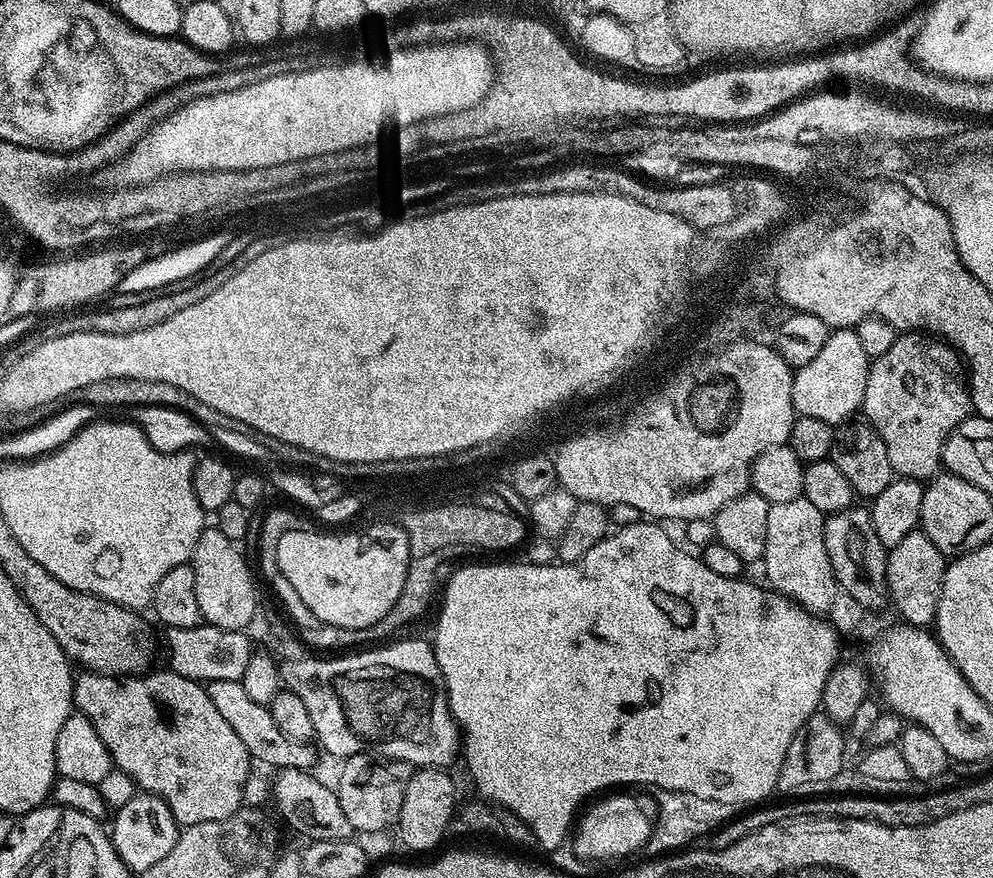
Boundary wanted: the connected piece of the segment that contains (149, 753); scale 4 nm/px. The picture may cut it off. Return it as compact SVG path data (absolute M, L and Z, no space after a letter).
M152 670L139 676L103 676L100 672L81 671L72 686L75 711L98 730L98 738L106 742L113 765L126 773L137 789L162 797L166 806L170 806L177 824L187 826L230 818L245 803L244 787L248 784L250 765L246 746L242 746L226 718L218 714L203 683L171 670L163 671Z

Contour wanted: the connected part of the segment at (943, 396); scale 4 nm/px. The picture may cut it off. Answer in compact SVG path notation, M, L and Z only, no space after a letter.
M931 334L897 335L894 346L869 363L862 412L886 442L886 454L897 477L924 482L937 475L950 430L972 411L970 384L960 353Z

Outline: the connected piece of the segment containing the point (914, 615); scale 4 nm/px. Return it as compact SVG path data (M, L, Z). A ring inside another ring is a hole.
M922 531L906 534L906 538L898 542L898 546L891 548L886 566L887 599L896 607L903 623L910 624L913 628L928 628L935 621L945 567L944 553Z

